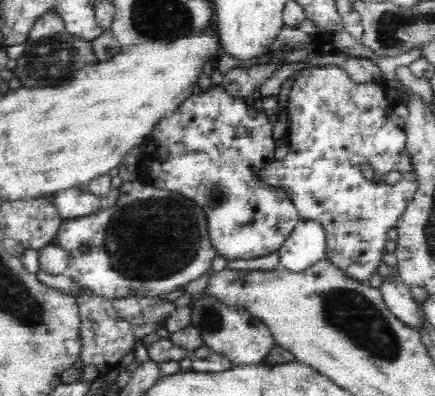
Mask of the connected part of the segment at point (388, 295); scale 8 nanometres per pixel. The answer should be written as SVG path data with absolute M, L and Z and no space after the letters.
M387 275L383 277L379 291L389 311L403 320L403 323L409 323L411 327L416 328L419 316L417 316L417 306L413 301L410 286L397 276Z

